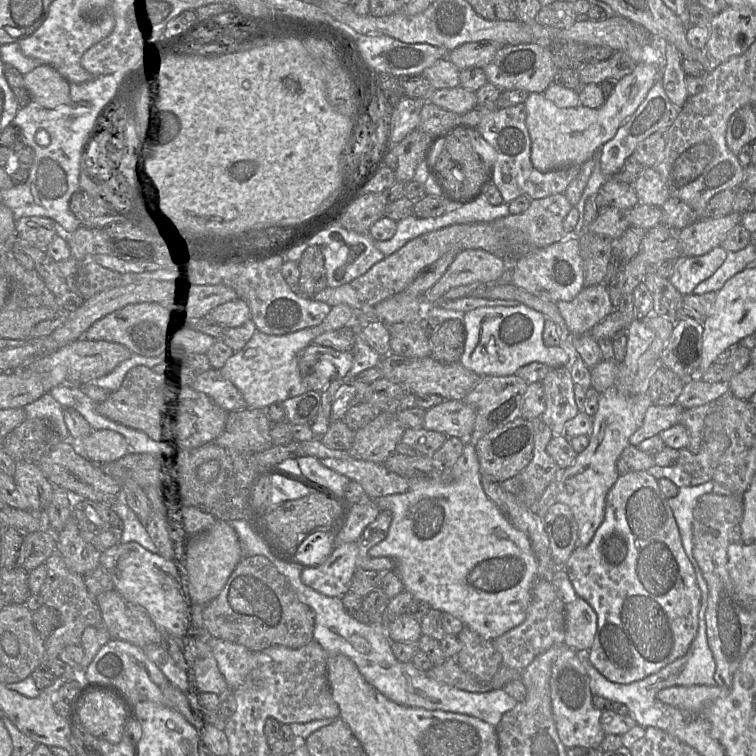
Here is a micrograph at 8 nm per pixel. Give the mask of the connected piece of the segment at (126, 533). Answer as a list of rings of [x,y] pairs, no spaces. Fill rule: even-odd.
[[[123,500],[115,501],[110,506],[122,522],[120,543],[136,542],[151,553],[158,553],[145,527],[135,512]]]

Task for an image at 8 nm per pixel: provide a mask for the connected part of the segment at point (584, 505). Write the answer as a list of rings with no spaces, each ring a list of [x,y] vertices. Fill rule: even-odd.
[[[640,318],[633,320],[626,328],[626,355],[617,363],[617,374],[613,385],[600,393],[598,410],[593,417],[593,430],[587,448],[579,453],[572,466],[561,470],[557,502],[567,505],[578,525],[578,547],[586,547],[605,517],[606,496],[620,477],[617,461],[630,445],[629,438],[638,430],[649,406],[653,405],[648,394],[632,394],[632,385],[638,372],[639,358],[650,346],[654,333]]]

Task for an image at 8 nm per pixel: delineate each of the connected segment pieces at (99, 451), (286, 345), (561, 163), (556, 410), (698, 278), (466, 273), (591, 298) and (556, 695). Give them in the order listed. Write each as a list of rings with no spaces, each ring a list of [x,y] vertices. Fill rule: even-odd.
[[[108,429],[94,430],[81,440],[73,440],[69,434],[69,441],[97,465],[118,460],[130,452],[126,439]]]
[[[346,304],[332,306],[324,320],[313,327],[283,335],[271,335],[256,330],[245,346],[226,361],[220,369],[224,378],[231,381],[242,394],[247,408],[266,409],[275,402],[301,395],[309,390],[298,368],[297,354],[310,345],[320,334],[356,323],[356,312]]]
[[[642,61],[634,71],[619,80],[605,103],[591,109],[582,105],[559,108],[541,93],[530,93],[525,104],[526,126],[531,139],[531,162],[540,172],[549,172],[573,165],[583,165],[617,133],[619,127],[630,117],[646,98],[658,80],[655,64]]]
[[[569,367],[552,368],[541,383],[546,409],[540,419],[551,429],[553,437],[563,435],[565,423],[579,413]]]
[[[718,246],[700,256],[679,255],[669,280],[680,294],[693,293],[700,282],[709,278],[724,263],[727,253],[722,246]]]
[[[482,249],[461,250],[442,277],[423,295],[429,303],[435,304],[453,287],[497,281],[507,270],[507,265],[508,261]]]
[[[603,283],[583,287],[571,301],[557,301],[556,306],[572,336],[589,333],[592,327],[613,311],[608,289]]]
[[[566,647],[561,652],[552,665],[549,684],[552,714],[563,745],[567,749],[599,747],[605,736],[600,722],[602,711],[593,706],[589,676],[576,650]]]

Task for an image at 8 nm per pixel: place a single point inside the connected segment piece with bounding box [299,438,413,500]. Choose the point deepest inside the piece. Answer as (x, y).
(377, 481)

